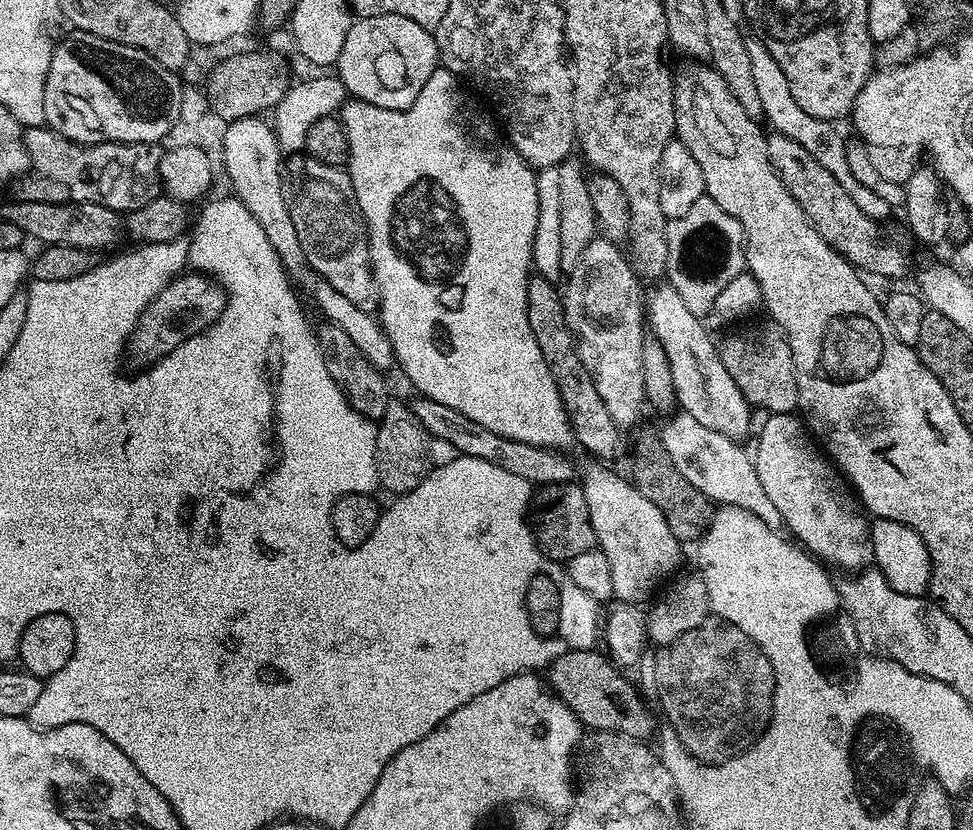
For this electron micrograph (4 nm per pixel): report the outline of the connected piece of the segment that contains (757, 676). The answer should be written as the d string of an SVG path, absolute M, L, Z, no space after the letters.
M719 618L706 619L694 630L686 630L682 638L663 645L655 655L655 699L660 699L665 721L691 756L704 764L721 764L745 752L764 733L774 706L774 670L770 658L738 626Z

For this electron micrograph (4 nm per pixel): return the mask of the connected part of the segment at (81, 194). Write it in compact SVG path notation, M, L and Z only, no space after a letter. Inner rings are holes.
M43 126L29 127L24 134L24 145L32 171L18 184L19 195L25 200L54 204L67 201L100 203L114 212L127 214L161 195L160 160L164 157L165 149L159 143L80 144Z

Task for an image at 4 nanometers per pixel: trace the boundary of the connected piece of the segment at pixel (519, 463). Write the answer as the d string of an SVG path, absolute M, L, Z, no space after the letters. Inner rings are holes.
M416 398L416 401L411 401L410 407L431 439L450 442L458 448L461 456L482 458L486 462L502 466L502 470L510 470L510 474L518 474L518 478L526 478L526 482L534 486L566 484L573 479L572 464L564 457L567 455L563 451L530 446L526 442L514 442L510 438L502 438L502 434L494 434L494 430L486 430L486 426L478 426L478 422L470 422L466 414L458 414L458 410L442 406L442 402Z

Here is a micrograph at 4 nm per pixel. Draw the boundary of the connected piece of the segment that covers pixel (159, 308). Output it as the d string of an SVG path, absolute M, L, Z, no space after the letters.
M192 270L177 276L148 303L146 310L138 318L132 337L128 339L127 359L140 364L136 366L151 366L170 355L183 340L204 332L222 315L225 299L224 289L207 275Z

